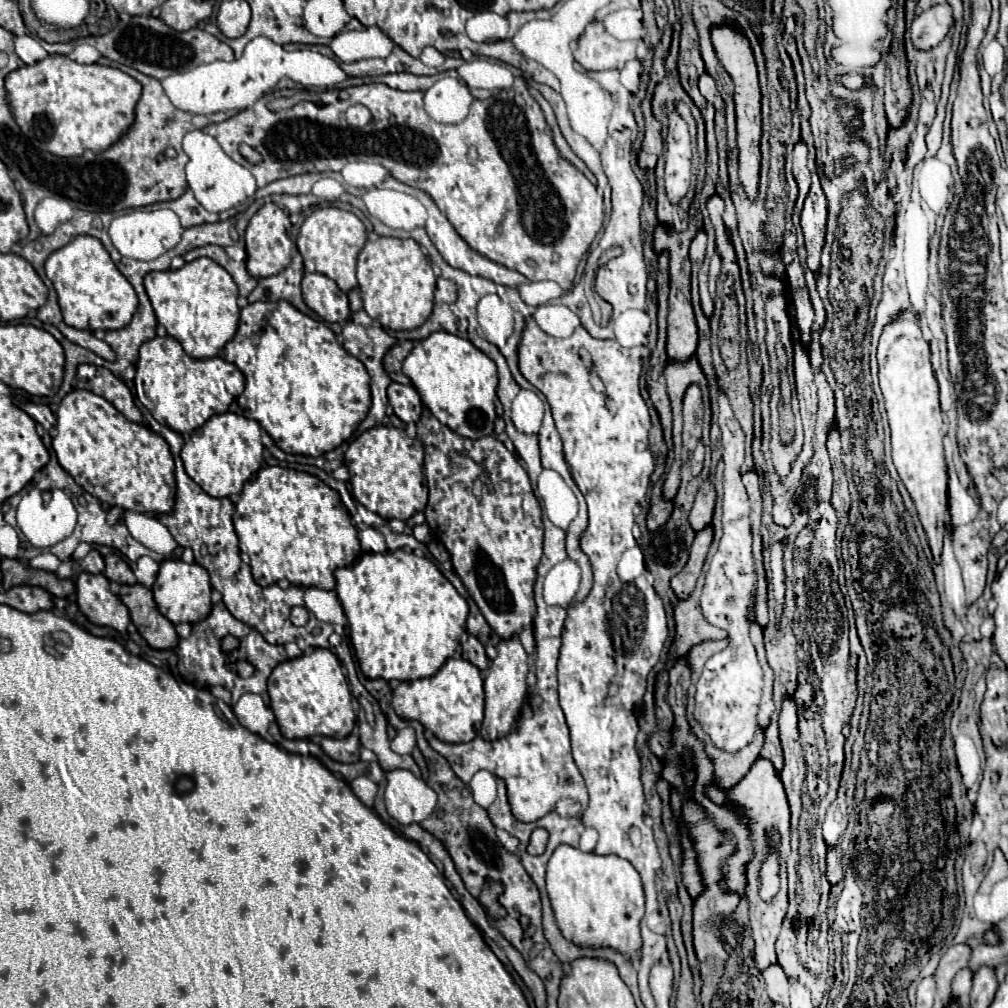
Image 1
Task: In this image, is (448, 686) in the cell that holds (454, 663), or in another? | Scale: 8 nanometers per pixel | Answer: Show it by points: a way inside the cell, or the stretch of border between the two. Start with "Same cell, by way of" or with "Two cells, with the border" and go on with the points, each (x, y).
Same cell, by way of (444, 679)

